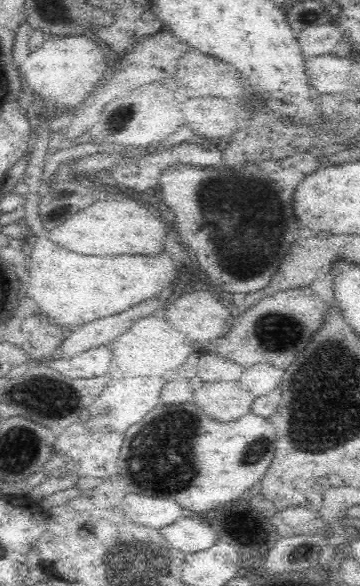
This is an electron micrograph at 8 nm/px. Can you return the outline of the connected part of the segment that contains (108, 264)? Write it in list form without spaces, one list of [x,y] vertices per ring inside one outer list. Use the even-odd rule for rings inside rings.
[[[39,237],[35,248],[29,247],[27,268],[31,284],[27,283],[26,294],[33,298],[57,325],[77,328],[77,324],[91,322],[95,318],[119,314],[136,304],[156,297],[159,290],[175,282],[181,270],[180,263],[173,261],[168,253],[149,256],[79,256],[63,250],[51,240]]]

